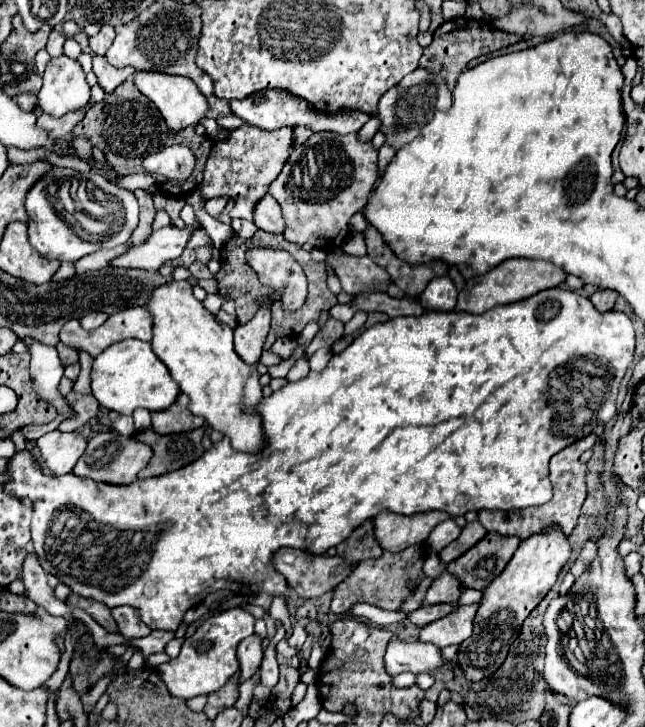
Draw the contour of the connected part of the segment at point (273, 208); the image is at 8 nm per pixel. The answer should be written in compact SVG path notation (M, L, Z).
M265 194L259 200L259 206L255 206L255 226L271 232L271 234L283 234L283 216L281 216L281 208L275 202L275 198L271 198L269 194Z

